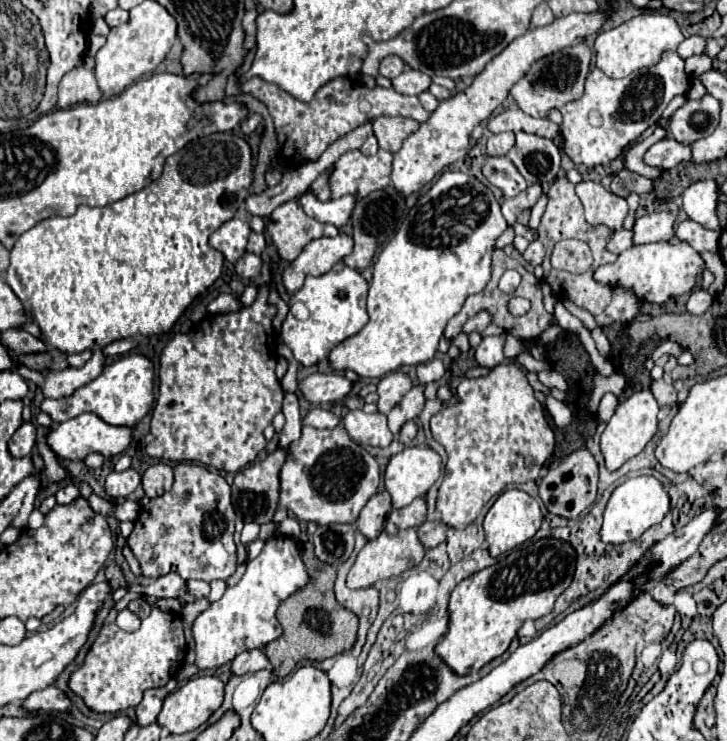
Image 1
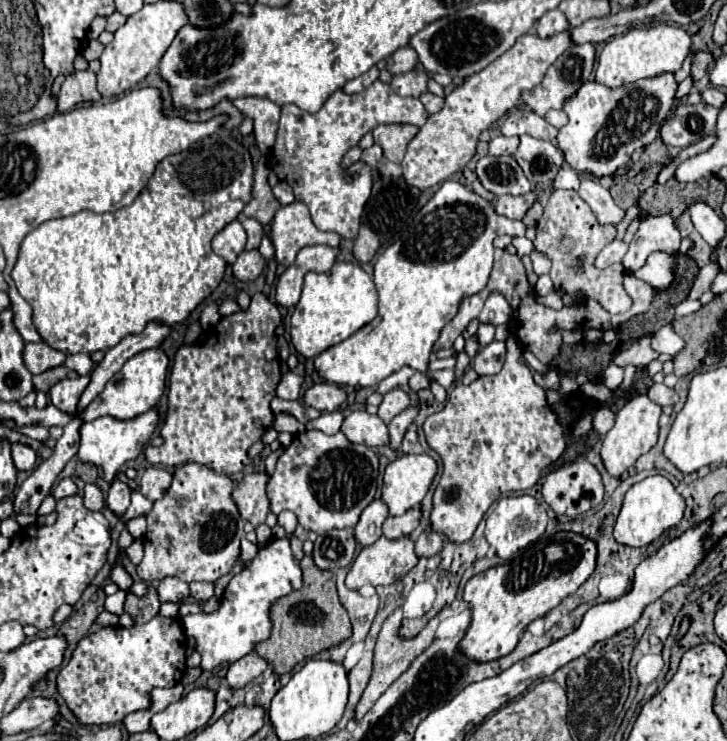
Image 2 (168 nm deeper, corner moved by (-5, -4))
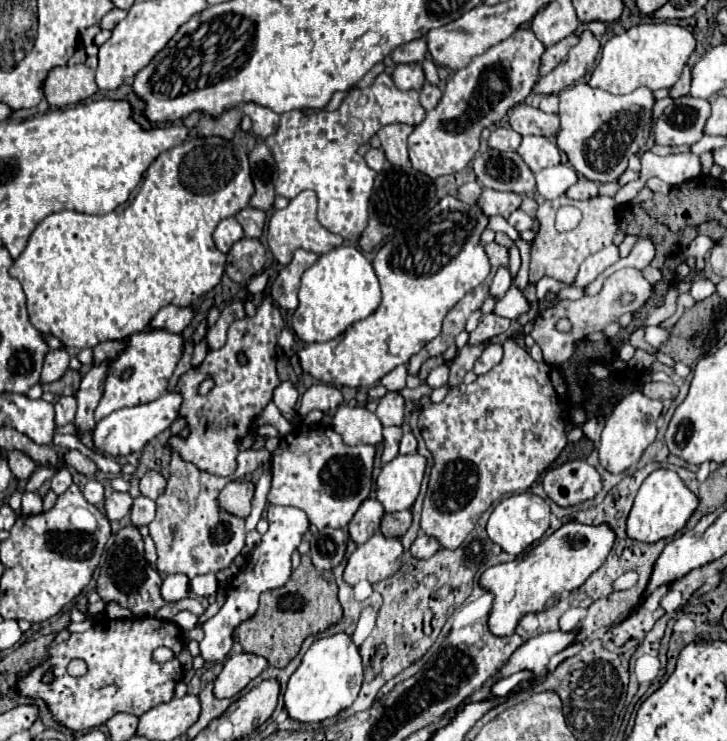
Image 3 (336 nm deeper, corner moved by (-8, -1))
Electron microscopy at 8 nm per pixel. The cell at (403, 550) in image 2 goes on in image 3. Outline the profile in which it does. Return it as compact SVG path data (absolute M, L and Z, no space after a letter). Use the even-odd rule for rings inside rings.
M377 532L349 556L343 578L349 586L355 586L361 580L375 584L399 572L405 564L403 556L405 550L401 540L385 538L381 532Z

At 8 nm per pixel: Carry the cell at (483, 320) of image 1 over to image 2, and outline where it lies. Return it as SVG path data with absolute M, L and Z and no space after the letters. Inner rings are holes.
M492 293L488 295L482 313L478 315L478 319L482 323L492 323L492 325L500 325L500 323L510 323L512 319L512 307L508 307L508 301L504 299L504 295L500 293Z

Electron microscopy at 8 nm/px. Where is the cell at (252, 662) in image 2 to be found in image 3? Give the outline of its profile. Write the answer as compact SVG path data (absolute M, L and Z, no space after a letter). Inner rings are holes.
M235 654L231 656L221 674L215 680L215 696L217 698L231 698L239 694L255 676L259 676L267 668L267 660L257 654Z

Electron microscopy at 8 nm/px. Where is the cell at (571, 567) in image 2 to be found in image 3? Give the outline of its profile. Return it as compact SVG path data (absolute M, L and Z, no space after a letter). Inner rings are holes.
M567 522L551 536L525 550L517 560L485 570L479 578L479 586L493 594L493 608L487 620L489 632L493 636L511 636L525 614L543 612L557 602L561 592L577 590L605 562L613 542L615 534L605 524L585 526Z

